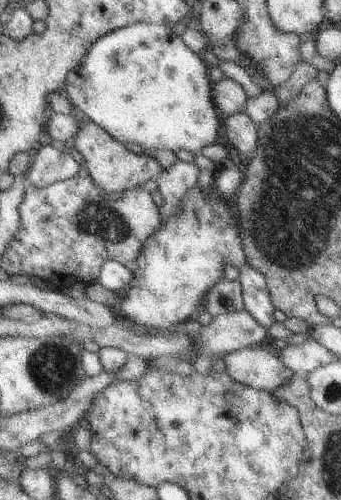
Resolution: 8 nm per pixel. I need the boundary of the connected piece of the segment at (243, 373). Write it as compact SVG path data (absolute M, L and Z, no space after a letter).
M259 345L229 352L223 360L232 378L271 393L289 384L295 375L277 356Z

